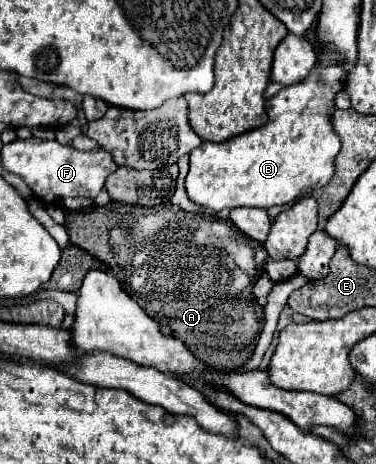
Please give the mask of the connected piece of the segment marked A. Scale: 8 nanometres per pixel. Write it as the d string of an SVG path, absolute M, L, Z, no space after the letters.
M110 203L106 207L94 207L78 213L68 211L64 227L70 235L70 243L74 245L68 245L62 251L62 259L48 281L52 289L78 293L78 289L82 287L82 277L86 277L88 271L112 269L116 279L120 279L122 287L132 295L132 299L138 301L138 305L160 325L168 325L172 333L190 349L190 353L194 353L194 357L198 357L200 361L206 361L210 369L232 371L244 365L242 353L248 349L252 351L252 339L256 345L264 327L264 309L252 295L252 289L262 273L260 265L264 265L266 261L262 259L266 251L262 251L264 247L258 241L242 235L232 223L216 217L216 213L188 213L172 207L170 203L162 203L158 207Z

